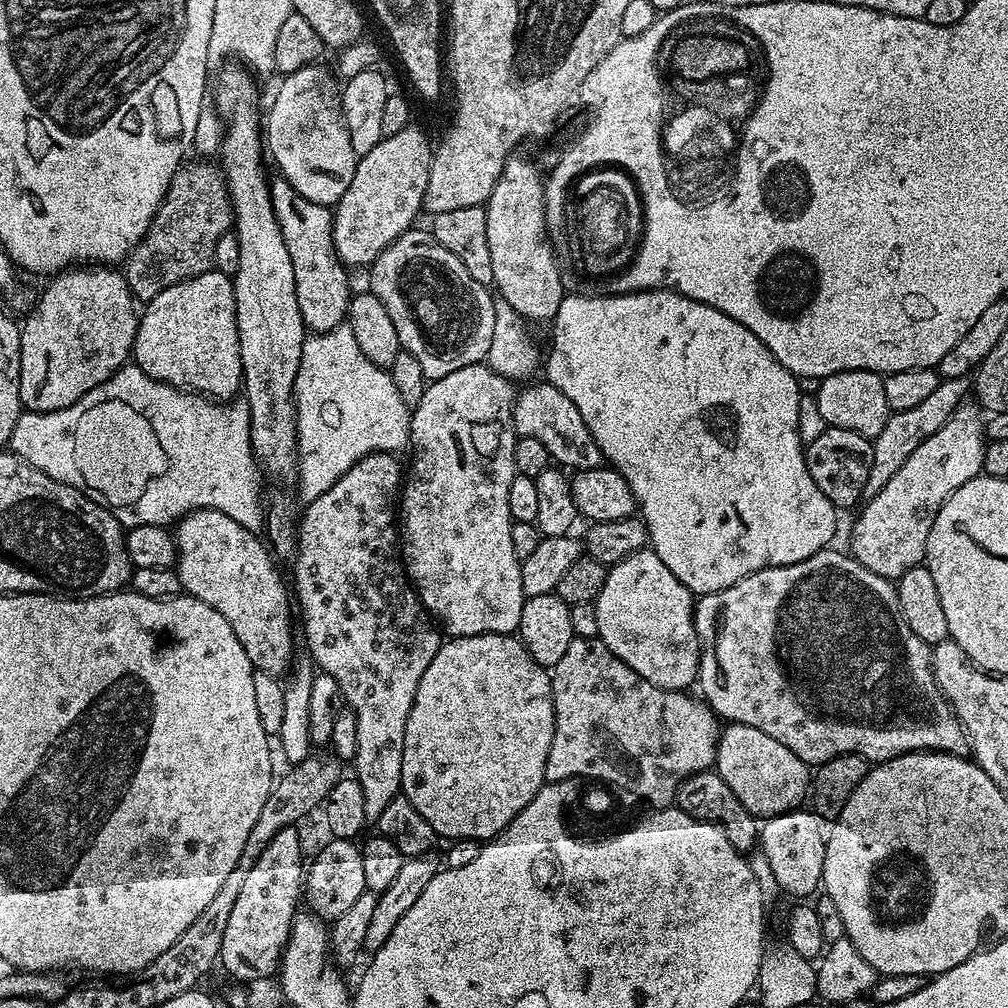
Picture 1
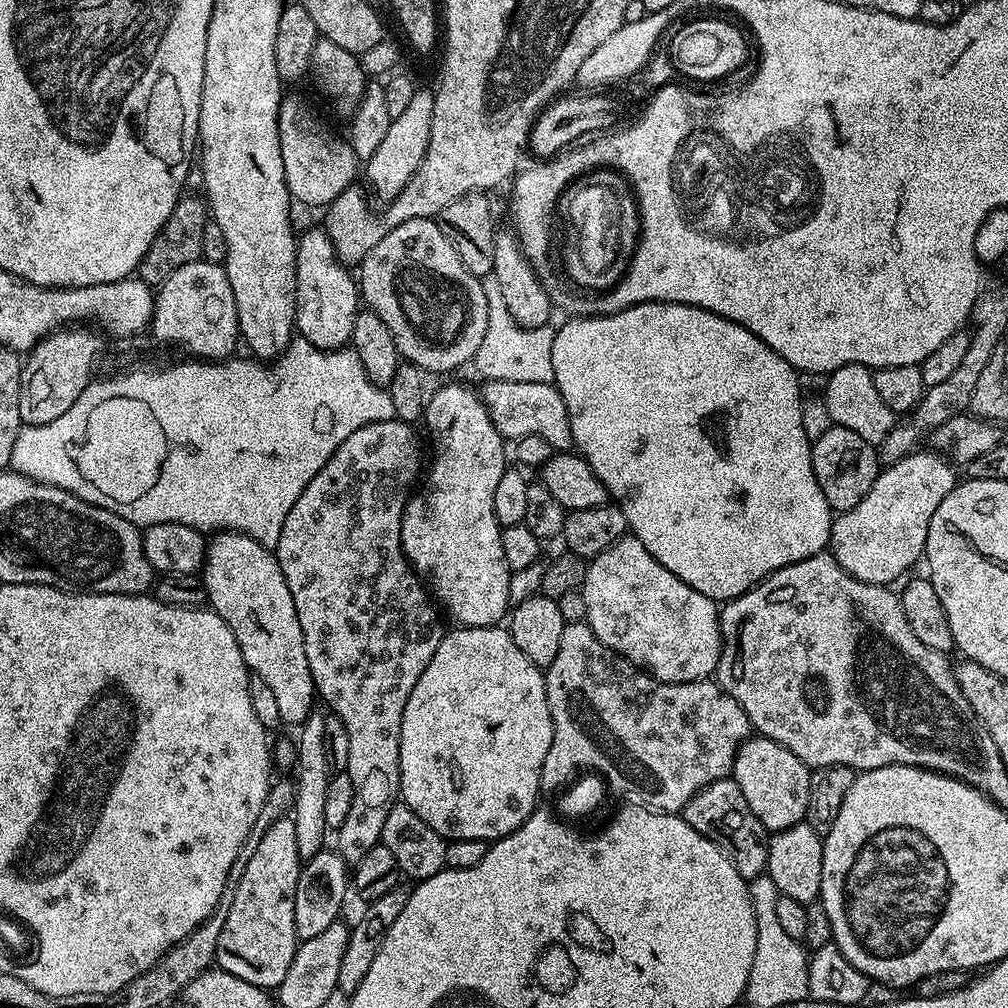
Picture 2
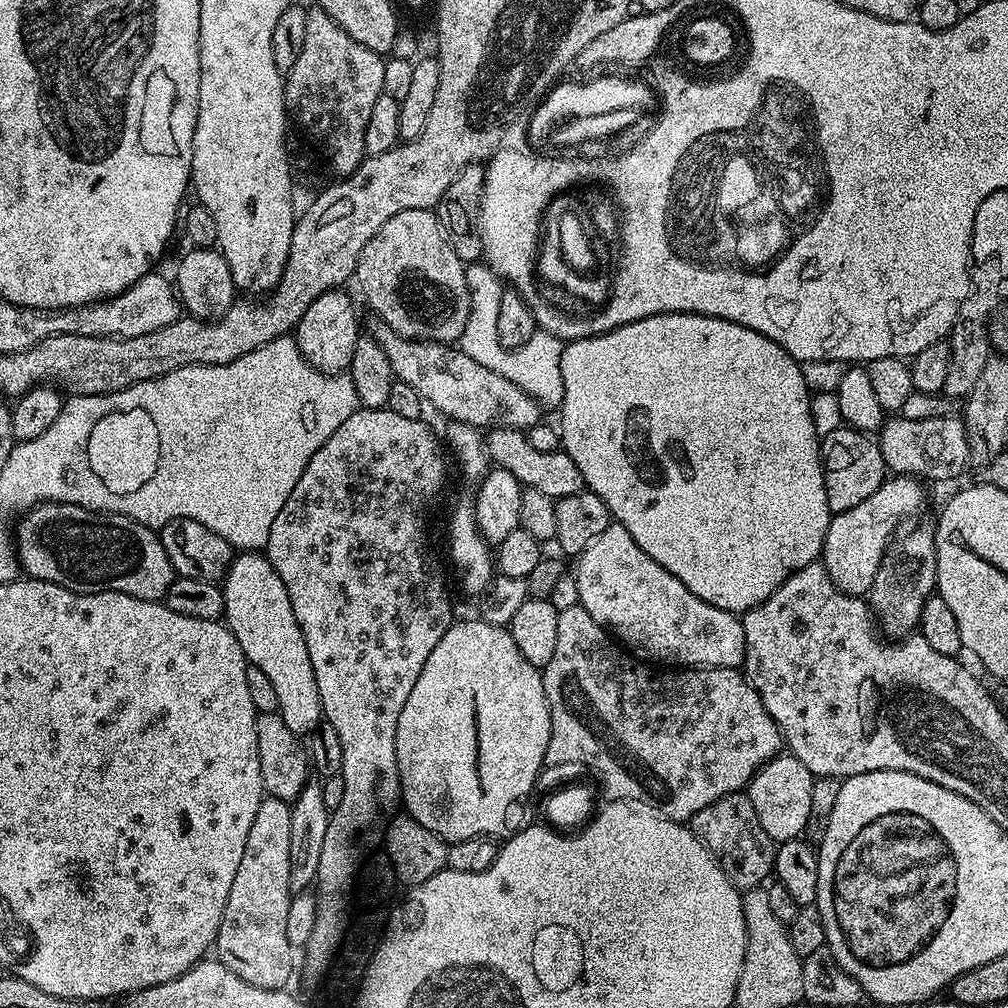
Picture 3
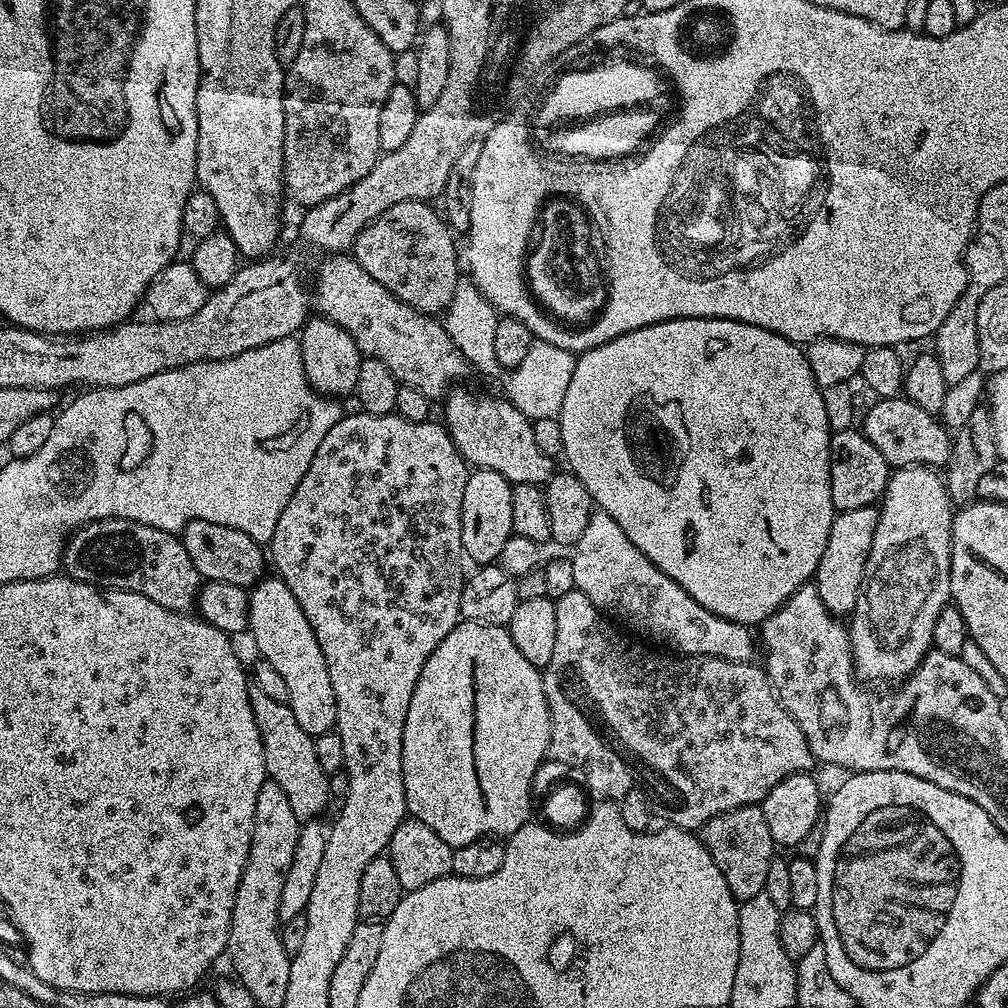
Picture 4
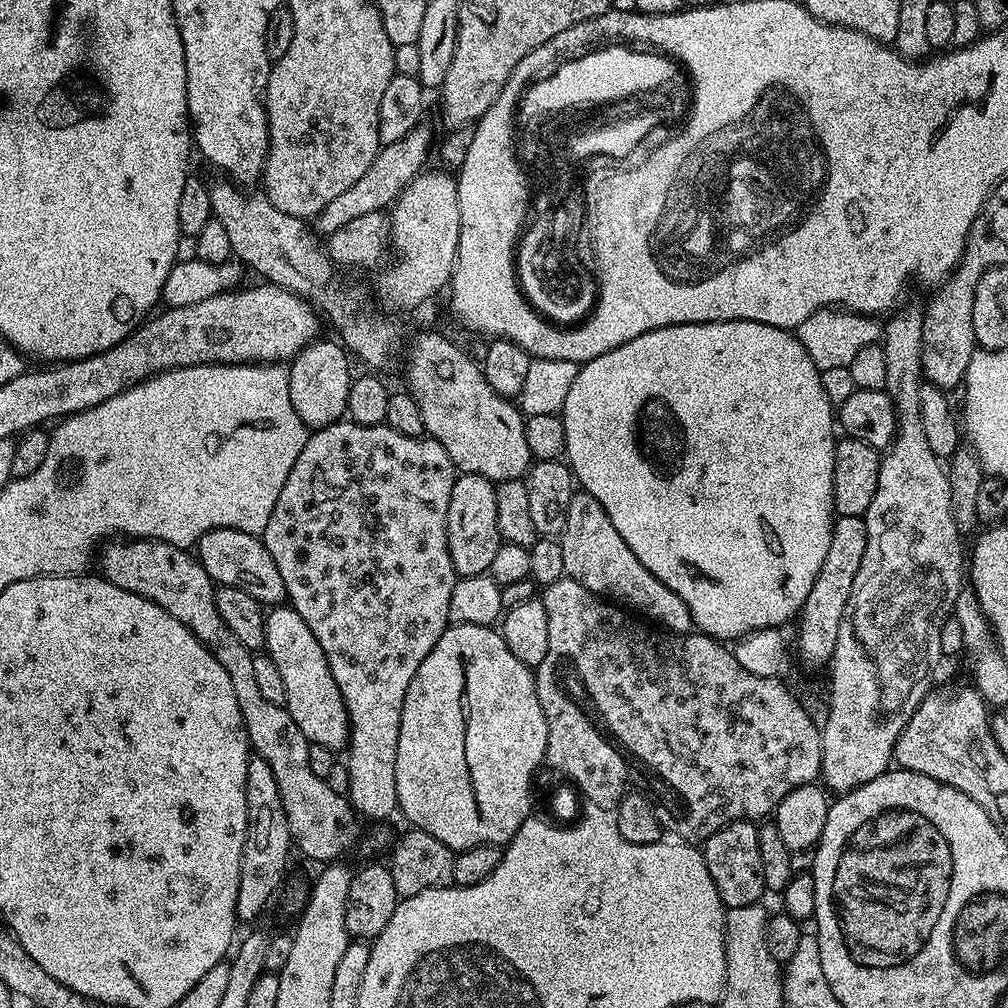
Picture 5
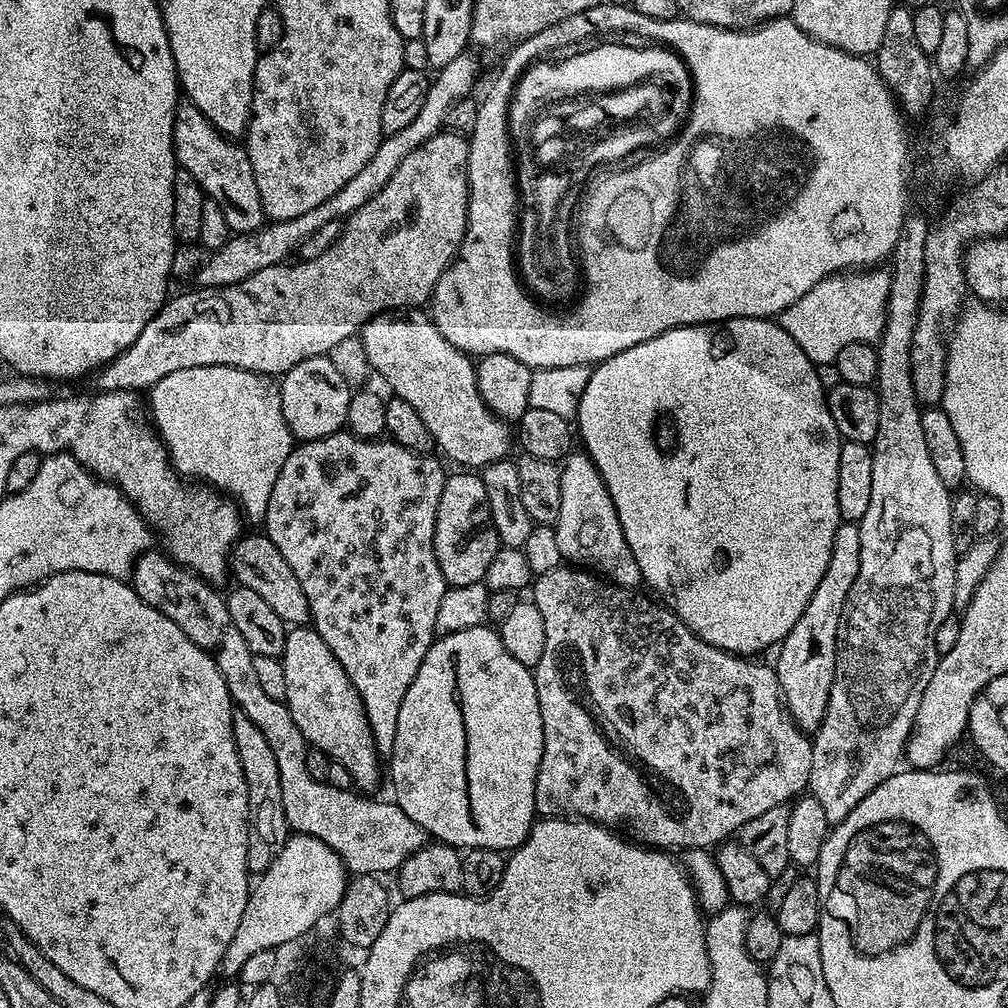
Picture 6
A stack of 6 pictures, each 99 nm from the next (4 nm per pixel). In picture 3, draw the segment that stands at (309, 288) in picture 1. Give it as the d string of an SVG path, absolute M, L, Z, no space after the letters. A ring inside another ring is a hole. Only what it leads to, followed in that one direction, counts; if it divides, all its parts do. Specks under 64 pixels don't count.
M344 290L323 292L314 302L310 302L310 310L302 314L294 329L294 339L298 350L320 372L331 376L347 373L350 362L354 358L354 346L358 346L362 329L356 321L356 308Z

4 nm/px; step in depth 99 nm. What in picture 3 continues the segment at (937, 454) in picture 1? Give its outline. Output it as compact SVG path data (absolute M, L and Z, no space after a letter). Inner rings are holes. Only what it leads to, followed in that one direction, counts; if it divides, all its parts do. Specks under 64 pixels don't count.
M892 474L878 486L878 490L874 490L874 494L870 494L870 498L833 515L826 530L822 563L839 592L867 597L885 552L901 531L900 523L923 510L923 487L925 485L917 477Z

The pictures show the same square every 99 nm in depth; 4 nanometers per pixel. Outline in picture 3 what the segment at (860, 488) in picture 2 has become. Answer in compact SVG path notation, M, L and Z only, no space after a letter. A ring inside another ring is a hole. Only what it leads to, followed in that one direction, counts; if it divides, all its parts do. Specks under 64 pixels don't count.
M843 426L826 434L820 442L820 465L824 471L828 511L833 514L850 510L850 506L858 506L858 502L870 498L870 494L874 494L874 490L878 490L878 486L886 479L886 469L879 443L869 433L860 432L857 428Z

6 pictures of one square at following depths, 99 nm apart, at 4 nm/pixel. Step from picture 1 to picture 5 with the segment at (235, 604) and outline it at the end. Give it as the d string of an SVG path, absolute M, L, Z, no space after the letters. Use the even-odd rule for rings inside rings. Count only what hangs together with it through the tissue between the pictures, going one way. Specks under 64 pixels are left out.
M276 606L264 617L264 648L267 656L278 666L278 674L282 674L282 683L286 685L286 705L288 713L298 722L298 730L308 739L309 744L326 746L333 750L344 750L348 747L348 711L346 702L338 690L338 682L334 682L334 674L330 674L330 666L326 662L326 654L322 646L318 646L318 638L302 622L302 614L298 614L291 606Z

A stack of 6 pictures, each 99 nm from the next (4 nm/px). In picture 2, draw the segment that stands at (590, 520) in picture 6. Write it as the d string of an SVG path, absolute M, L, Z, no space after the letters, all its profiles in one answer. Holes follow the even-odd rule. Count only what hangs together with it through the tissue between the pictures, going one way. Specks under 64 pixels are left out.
M631 534L602 550L602 554L587 561L587 566L582 589L586 598L586 622L607 648L614 649L637 668L667 684L707 679L715 673L723 648L717 601L706 598L706 594L698 594L698 590L670 574L670 570L655 560L650 550Z

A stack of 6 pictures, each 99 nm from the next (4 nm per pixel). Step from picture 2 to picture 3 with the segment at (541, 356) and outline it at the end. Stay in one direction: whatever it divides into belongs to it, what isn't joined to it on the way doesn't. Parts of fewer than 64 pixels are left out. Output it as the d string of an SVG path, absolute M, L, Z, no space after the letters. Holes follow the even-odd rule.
M472 262L465 267L466 282L470 290L470 318L466 318L466 330L462 330L458 347L466 354L466 358L474 358L482 366L487 366L494 370L494 374L502 374L502 378L507 378L509 382L514 382L518 390L526 390L530 398L539 402L541 409L559 409L564 403L564 383L562 382L562 354L564 353L565 341L558 339L554 334L537 330L522 342L522 346L517 348L504 348L498 342L498 302L502 291L502 281L496 272L486 262Z

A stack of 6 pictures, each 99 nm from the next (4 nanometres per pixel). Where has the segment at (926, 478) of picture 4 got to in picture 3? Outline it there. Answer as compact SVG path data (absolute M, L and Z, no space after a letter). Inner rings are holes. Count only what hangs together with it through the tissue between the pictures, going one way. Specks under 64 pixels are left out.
M928 527L912 528L906 532L885 552L866 597L878 621L879 631L888 638L903 638L915 633L922 606L926 606L929 596L936 592L935 531Z

